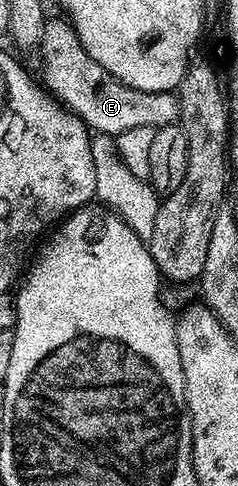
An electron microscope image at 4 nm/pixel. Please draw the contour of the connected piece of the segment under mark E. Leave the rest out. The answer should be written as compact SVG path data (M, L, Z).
M61 20L61 22L45 21L38 47L39 54L40 74L44 77L42 79L43 85L57 102L67 106L73 114L80 117L88 126L89 131L115 136L135 126L153 128L170 126L180 117L180 100L175 93L151 94L150 92L142 92L122 84L114 76L110 76L110 72L106 72L106 68L102 68L102 64L98 64L98 60L90 57L86 48L82 48L76 30L72 27L72 23L67 20Z

